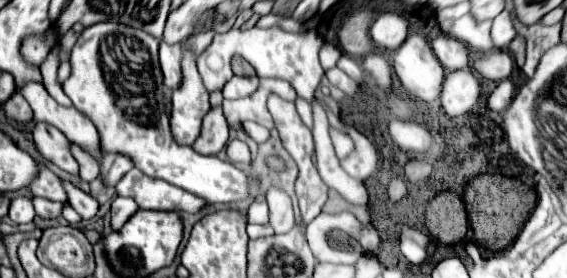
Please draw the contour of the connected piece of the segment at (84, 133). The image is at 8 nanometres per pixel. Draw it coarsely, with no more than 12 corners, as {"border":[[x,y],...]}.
{"border":[[27,82],[23,98],[35,120],[57,126],[97,162],[97,130],[73,106],[57,104],[43,84]]}

